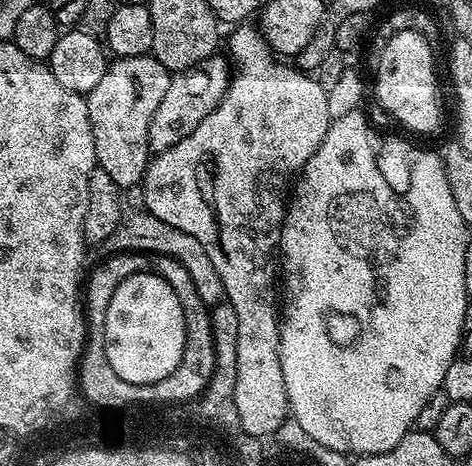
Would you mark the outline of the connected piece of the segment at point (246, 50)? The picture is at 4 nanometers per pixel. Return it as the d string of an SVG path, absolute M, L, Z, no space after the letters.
M238 25L233 28L230 35L230 51L228 58L236 68L233 72L228 89L216 109L196 125L196 129L184 141L172 145L172 149L159 151L151 158L146 165L146 174L142 177L140 192L145 210L154 214L176 229L183 230L184 233L190 233L200 244L204 245L208 255L212 259L216 272L223 281L223 287L226 290L225 302L230 303L236 311L236 318L239 321L238 329L238 372L236 373L235 401L236 410L239 413L241 421L241 430L250 434L250 437L270 437L280 429L280 425L286 422L291 414L290 398L286 392L286 382L284 381L284 369L280 363L280 353L278 352L278 332L280 330L280 291L274 288L274 271L276 275L276 252L279 250L282 241L282 223L286 219L286 209L288 206L288 192L292 187L292 180L301 172L302 166L320 149L320 141L328 133L332 122L328 113L328 97L326 88L318 84L317 78L313 74L299 70L297 66L291 65L285 58L274 54L272 48L266 46L266 38L262 35L257 26L246 27L250 25Z

